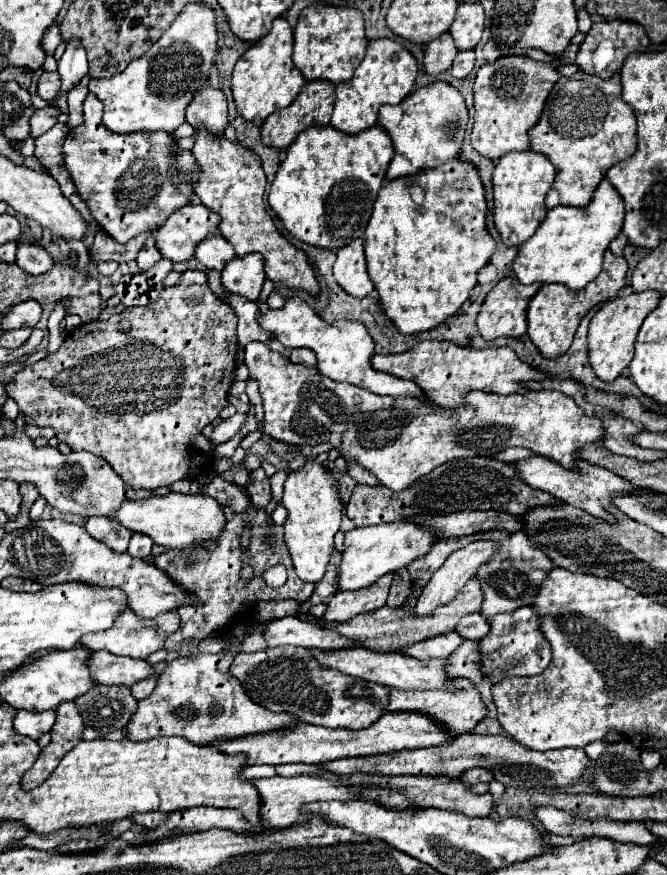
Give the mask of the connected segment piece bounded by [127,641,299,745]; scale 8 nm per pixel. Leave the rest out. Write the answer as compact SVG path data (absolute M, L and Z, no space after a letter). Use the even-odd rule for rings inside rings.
M229 643L219 655L179 657L169 663L157 677L155 691L139 701L137 713L127 725L129 739L147 741L161 735L179 735L195 745L209 745L215 741L231 741L249 735L265 735L283 729L293 729L299 723L291 713L273 713L257 705L241 689L241 683L229 673L229 665L239 651L239 643ZM213 705L213 715L211 715Z

